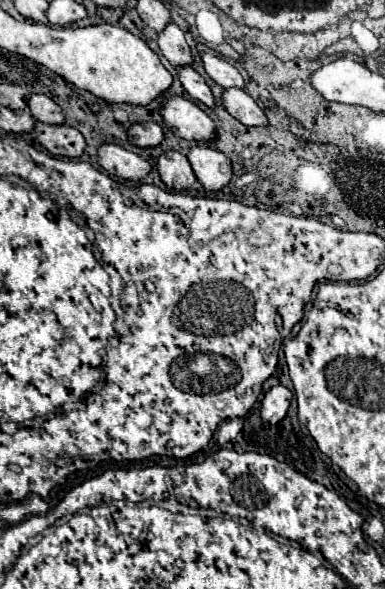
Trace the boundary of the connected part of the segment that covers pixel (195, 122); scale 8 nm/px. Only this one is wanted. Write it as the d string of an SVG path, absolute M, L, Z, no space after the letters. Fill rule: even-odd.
M172 96L162 108L162 118L166 128L184 140L192 142L208 142L216 134L216 124L212 118L200 110L194 102L182 98L182 96Z

